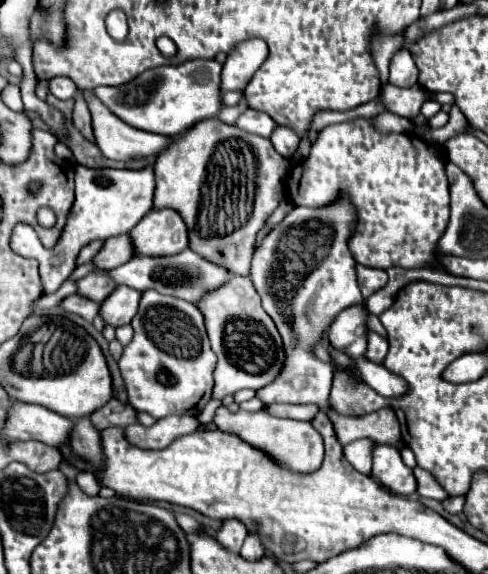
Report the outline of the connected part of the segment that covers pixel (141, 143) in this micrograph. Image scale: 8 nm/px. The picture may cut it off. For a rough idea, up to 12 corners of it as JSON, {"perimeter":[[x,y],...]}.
{"perimeter":[[91,91],[95,143],[115,161],[159,155],[171,143],[137,131],[113,115]]}

